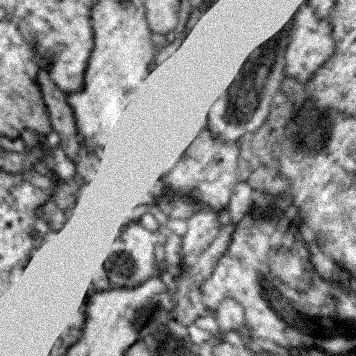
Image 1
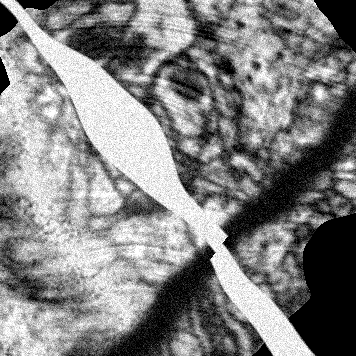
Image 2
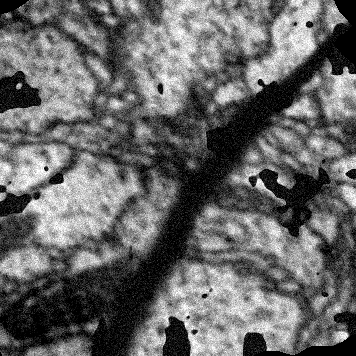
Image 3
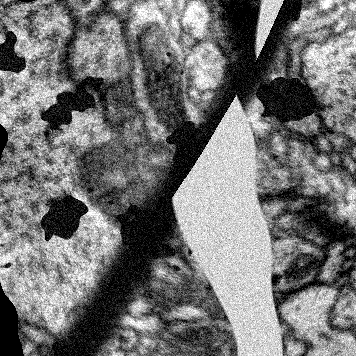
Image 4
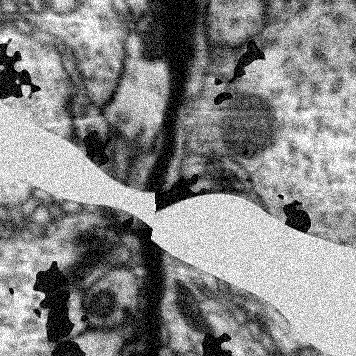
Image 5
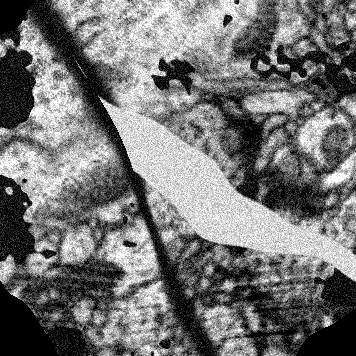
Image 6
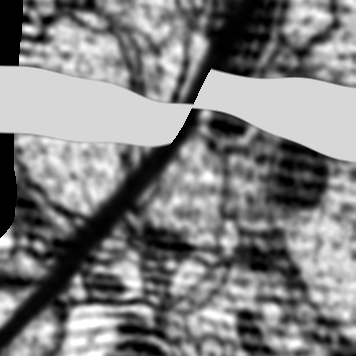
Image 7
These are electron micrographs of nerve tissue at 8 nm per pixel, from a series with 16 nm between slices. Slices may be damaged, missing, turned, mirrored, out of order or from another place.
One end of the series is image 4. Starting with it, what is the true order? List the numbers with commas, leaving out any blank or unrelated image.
4, 5, 6, 3, 7, 2, 1

